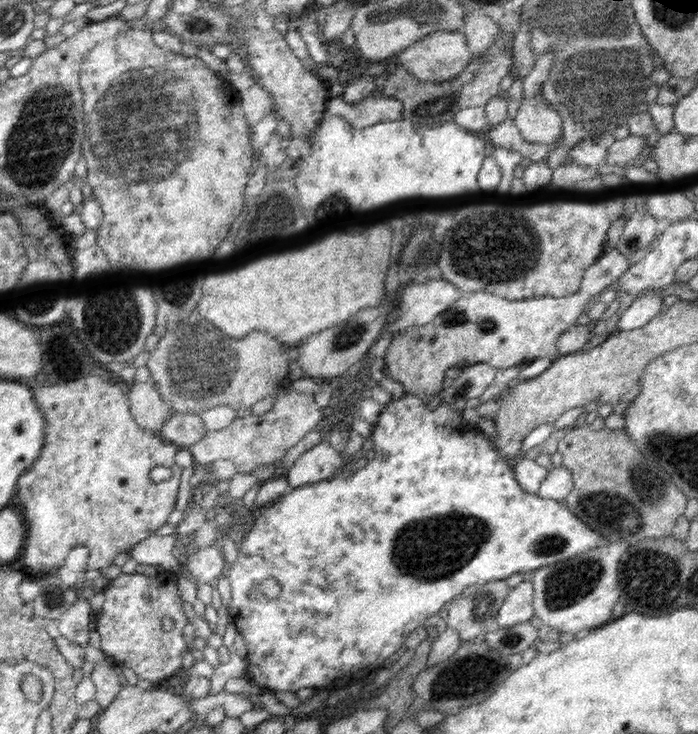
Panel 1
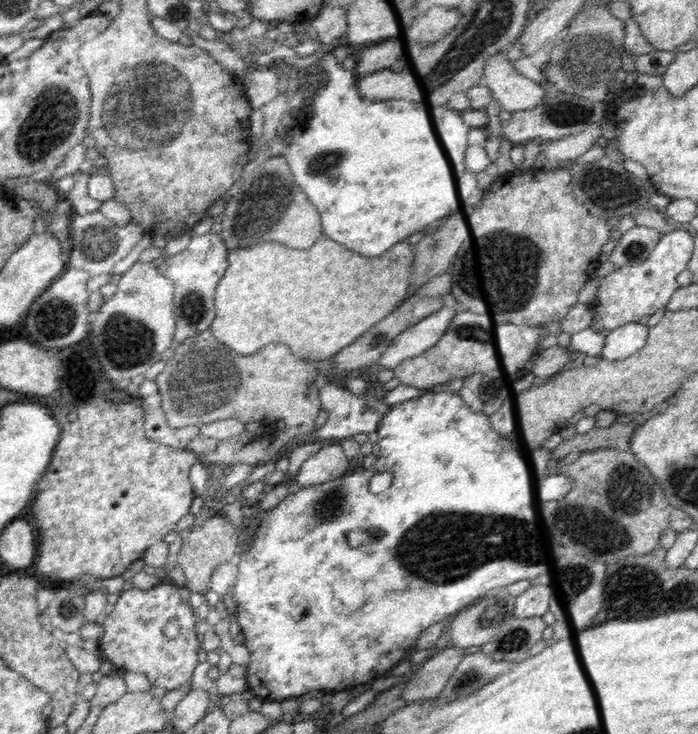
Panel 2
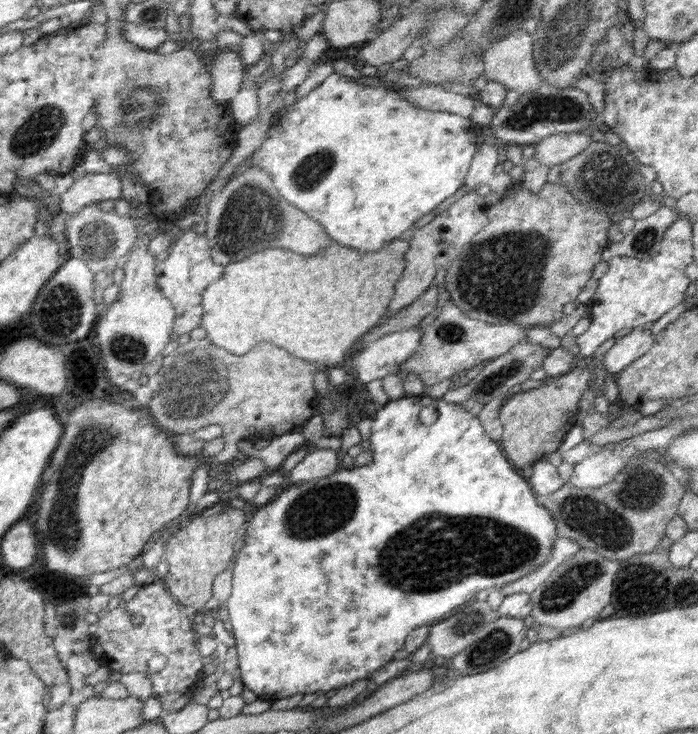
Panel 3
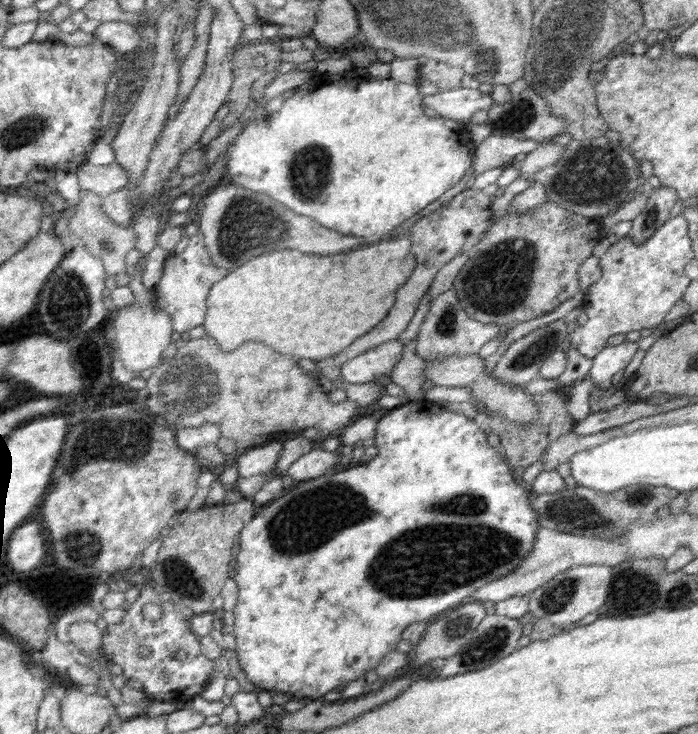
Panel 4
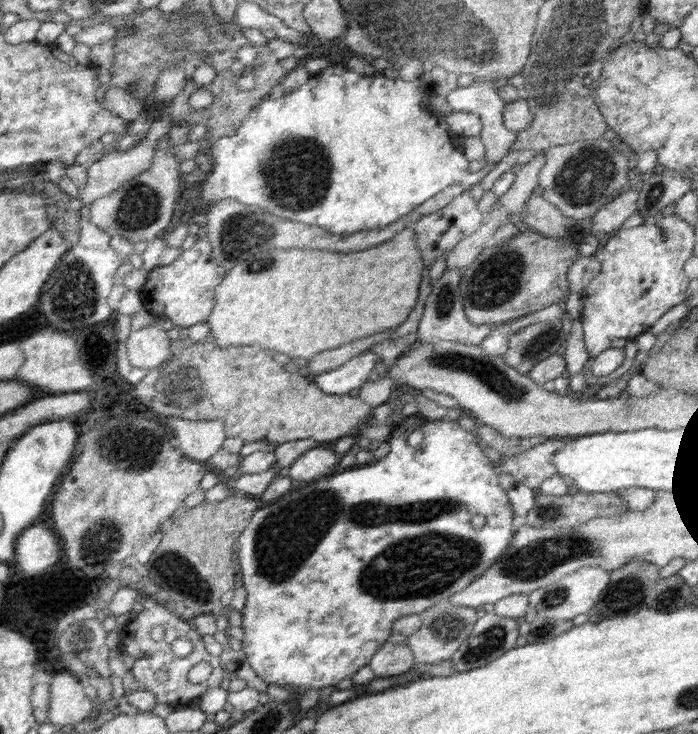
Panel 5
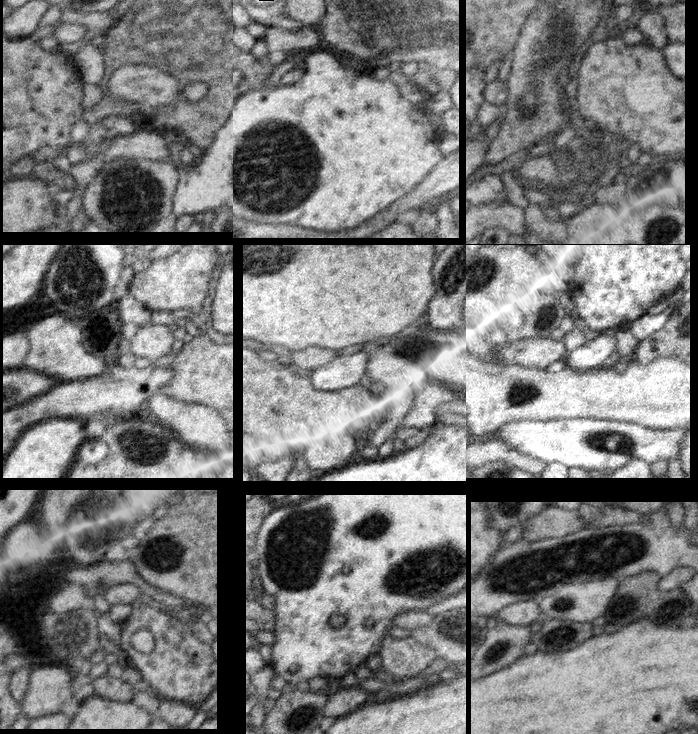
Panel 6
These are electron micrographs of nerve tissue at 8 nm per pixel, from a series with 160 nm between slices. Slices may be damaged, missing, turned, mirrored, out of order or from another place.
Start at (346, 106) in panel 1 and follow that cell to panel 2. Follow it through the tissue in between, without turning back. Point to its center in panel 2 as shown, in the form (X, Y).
(381, 86)

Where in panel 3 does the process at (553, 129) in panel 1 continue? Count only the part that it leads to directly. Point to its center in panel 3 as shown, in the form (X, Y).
(512, 62)

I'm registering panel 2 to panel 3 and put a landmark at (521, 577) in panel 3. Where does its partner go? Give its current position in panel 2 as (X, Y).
(538, 571)

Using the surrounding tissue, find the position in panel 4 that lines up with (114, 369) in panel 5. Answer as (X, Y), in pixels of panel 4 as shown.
(114, 369)

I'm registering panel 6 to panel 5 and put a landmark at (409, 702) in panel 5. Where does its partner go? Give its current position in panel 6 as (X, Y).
(427, 704)

